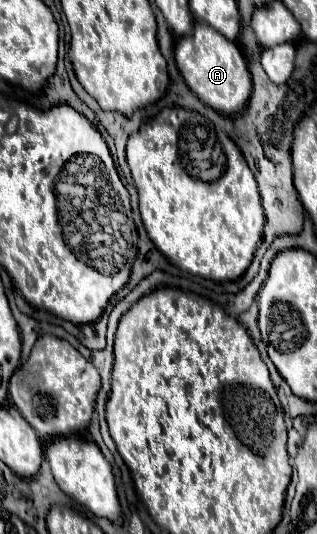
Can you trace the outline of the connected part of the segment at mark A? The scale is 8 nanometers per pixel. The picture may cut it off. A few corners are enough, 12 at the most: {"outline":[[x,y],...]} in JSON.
{"outline":[[195,22],[175,60],[203,104],[245,110],[251,74],[235,42]]}

